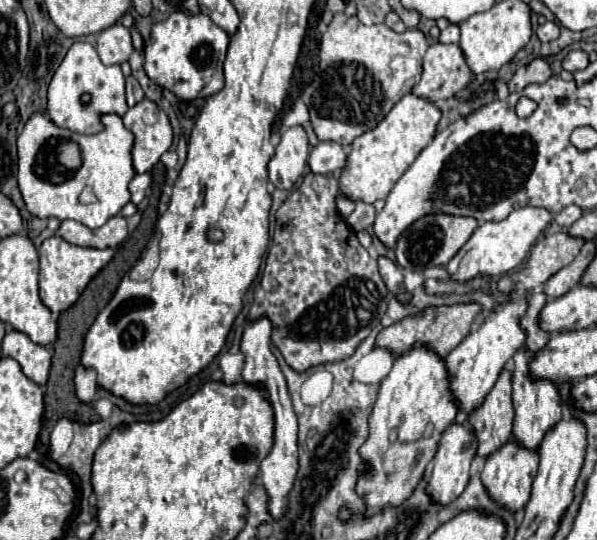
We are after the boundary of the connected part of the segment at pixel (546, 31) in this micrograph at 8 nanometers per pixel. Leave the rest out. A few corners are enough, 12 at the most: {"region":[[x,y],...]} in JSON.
{"region":[[554,22],[538,26],[536,34],[542,42],[558,38],[560,30]]}

